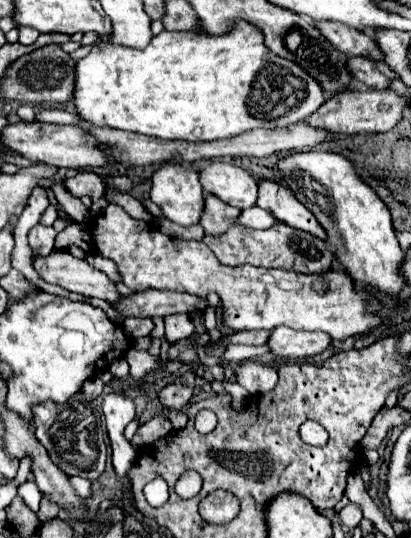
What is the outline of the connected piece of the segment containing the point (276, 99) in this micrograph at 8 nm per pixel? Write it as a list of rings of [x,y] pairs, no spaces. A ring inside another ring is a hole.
[[[240,22],[224,36],[198,36],[168,32],[138,50],[102,40],[90,54],[76,62],[74,110],[90,126],[108,126],[162,140],[218,140],[254,128],[280,128],[306,120],[324,104],[320,84],[298,64],[274,56],[264,46],[264,36],[252,24]]]

